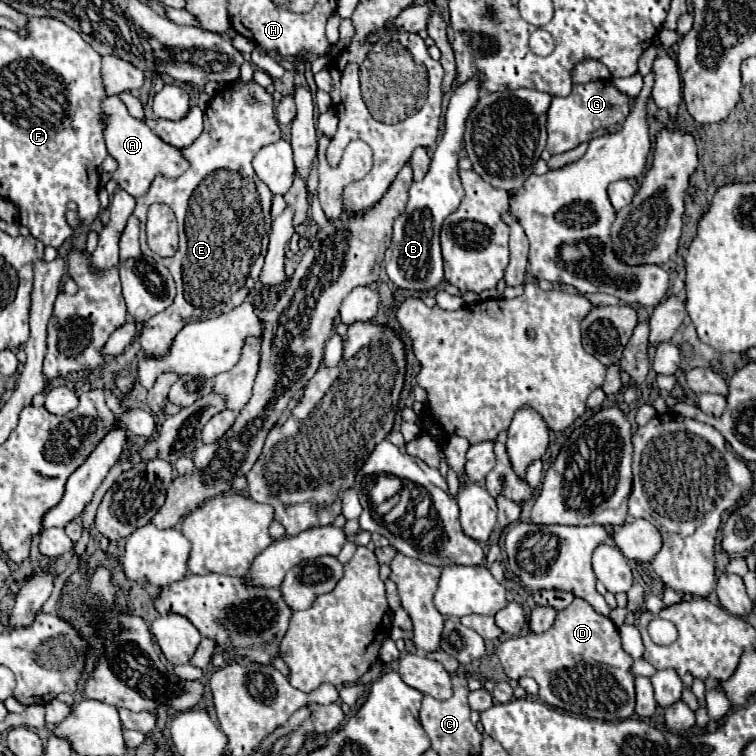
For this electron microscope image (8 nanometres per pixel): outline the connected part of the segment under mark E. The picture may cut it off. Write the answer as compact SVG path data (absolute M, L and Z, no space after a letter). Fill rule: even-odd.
M236 81L234 87L230 85L224 91L218 91L206 113L204 113L204 131L202 135L196 139L196 143L192 147L182 149L184 157L190 161L188 171L184 171L184 175L180 175L178 179L160 179L156 177L150 191L146 195L142 195L140 199L136 199L136 209L134 215L140 219L140 245L142 245L142 253L144 255L152 255L152 251L146 245L146 233L144 233L144 223L146 223L146 211L152 203L166 203L174 209L174 213L178 213L178 221L180 221L180 249L172 259L160 259L168 271L172 273L174 281L176 281L176 299L174 303L154 315L152 319L148 319L142 327L140 333L140 343L142 349L138 351L134 361L144 359L144 355L164 355L164 351L168 351L168 343L172 343L172 339L176 337L176 331L180 331L180 327L184 323L190 323L192 319L210 319L222 313L232 311L234 307L238 307L250 293L250 289L256 285L256 281L260 279L260 271L264 265L264 255L266 255L266 247L268 247L268 227L270 227L270 201L272 201L272 191L268 189L268 185L264 181L260 181L252 169L252 159L254 155L268 143L274 143L280 139L280 127L276 123L274 117L274 101L272 95L268 95L264 91L264 87L260 87L258 83L242 83Z

